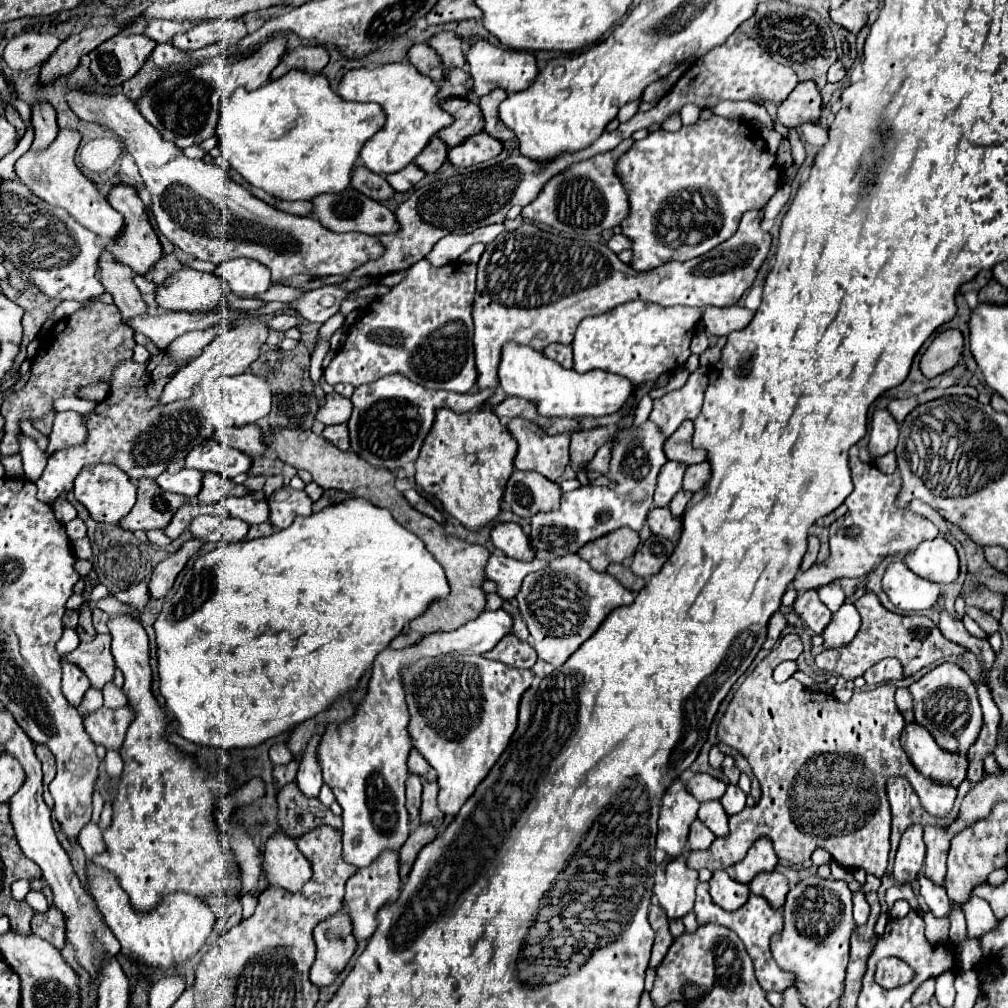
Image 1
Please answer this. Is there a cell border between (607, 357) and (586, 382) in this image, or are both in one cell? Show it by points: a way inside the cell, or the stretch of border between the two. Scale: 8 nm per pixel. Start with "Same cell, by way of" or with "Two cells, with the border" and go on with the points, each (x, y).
Two cells, with the border (573, 369), (575, 371), (578, 371), (579, 373), (586, 373), (590, 370), (603, 370), (609, 373), (614, 373), (626, 377), (634, 385), (635, 391)

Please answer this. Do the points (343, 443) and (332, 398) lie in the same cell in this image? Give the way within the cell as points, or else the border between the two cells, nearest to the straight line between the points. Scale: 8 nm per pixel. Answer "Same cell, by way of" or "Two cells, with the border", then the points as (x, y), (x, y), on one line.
Two cells, with the border (321, 427), (340, 425), (347, 422)

